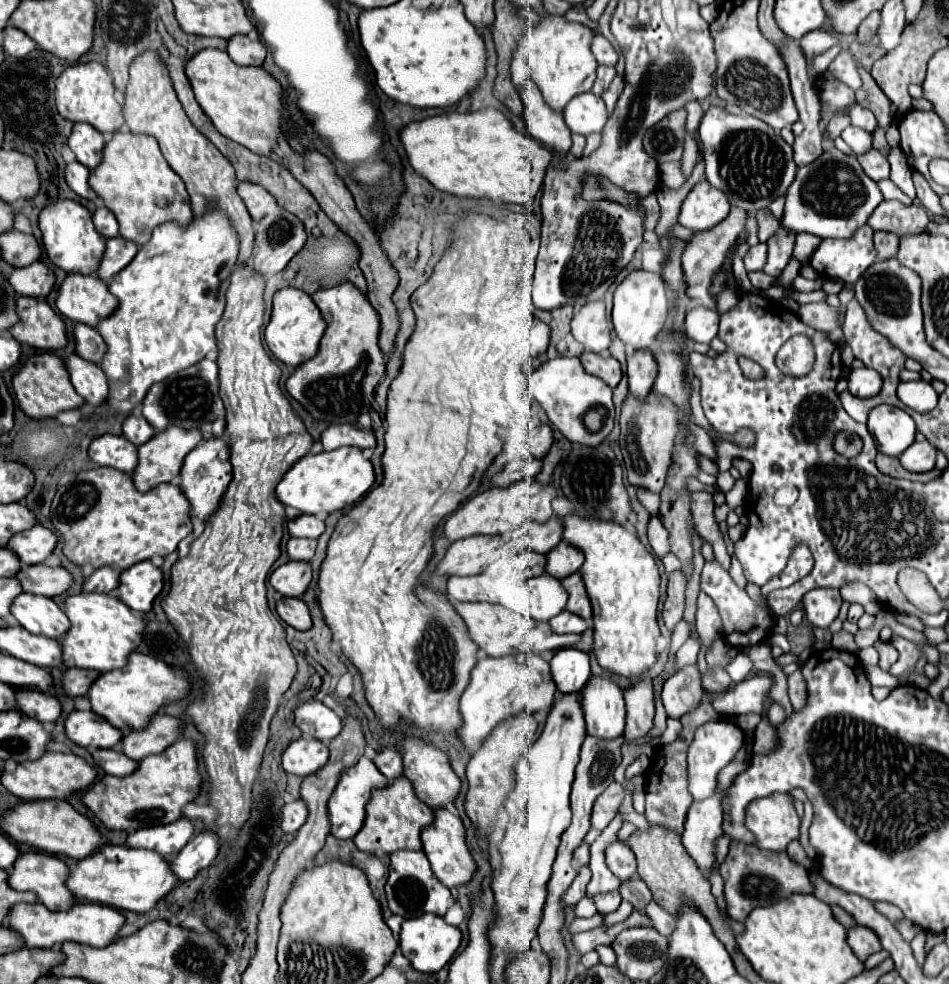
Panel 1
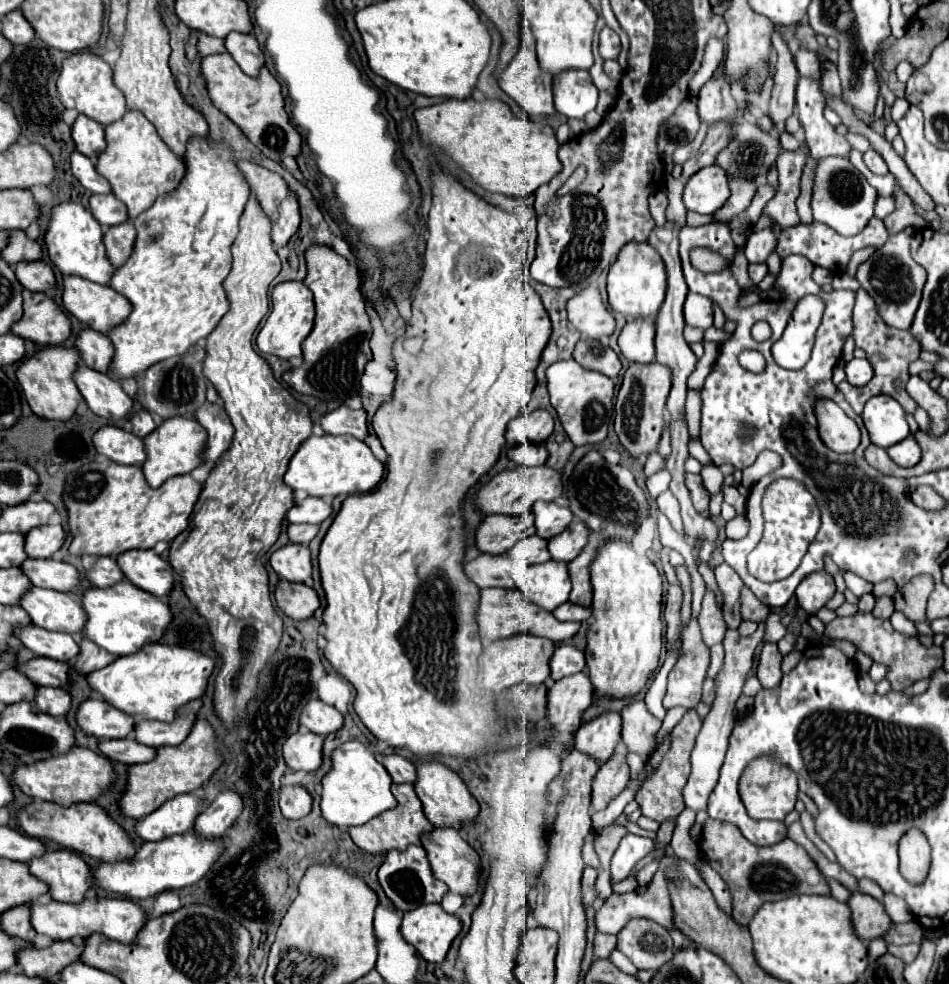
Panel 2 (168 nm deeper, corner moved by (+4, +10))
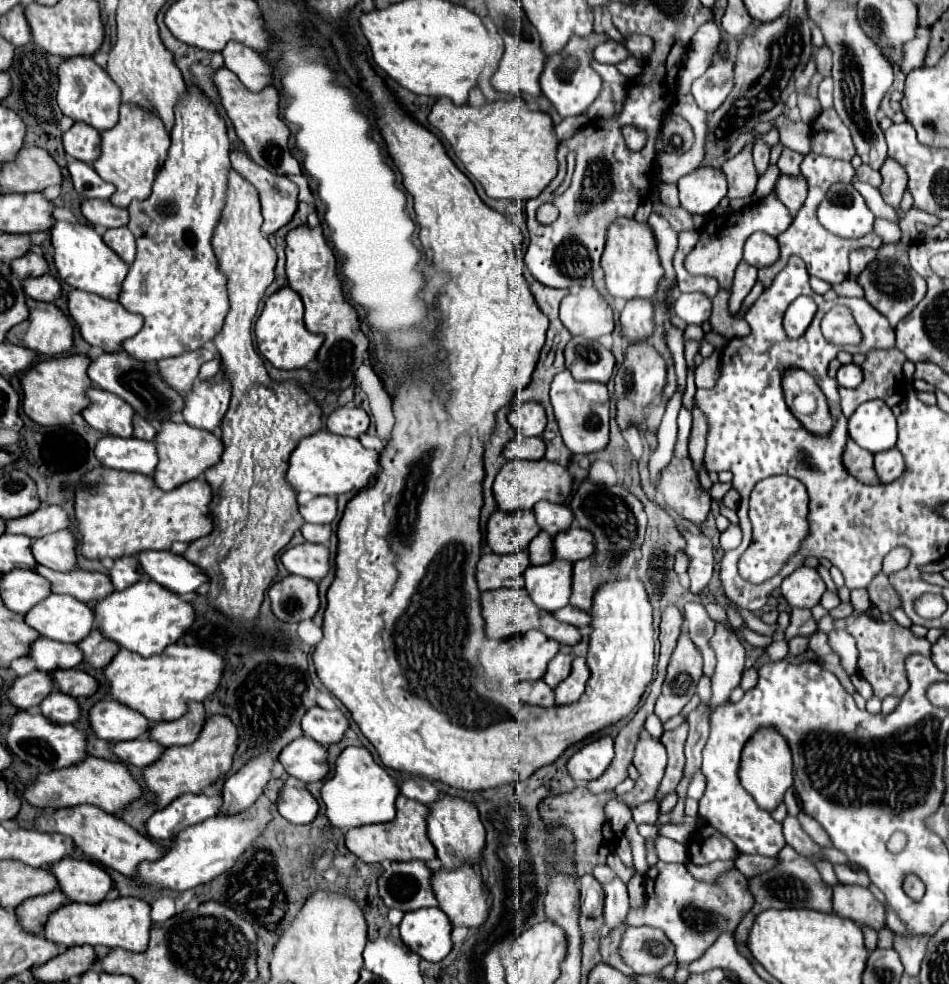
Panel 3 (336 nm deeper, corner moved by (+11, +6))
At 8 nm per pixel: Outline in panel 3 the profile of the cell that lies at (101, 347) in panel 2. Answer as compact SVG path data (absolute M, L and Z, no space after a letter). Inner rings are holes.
M125 350L93 358L89 366L89 378L95 382L95 386L123 398L139 416L149 420L167 422L175 412L181 412L185 406L181 394L165 386L165 380L161 380L161 374L157 374L157 362L137 362L135 358L129 358Z

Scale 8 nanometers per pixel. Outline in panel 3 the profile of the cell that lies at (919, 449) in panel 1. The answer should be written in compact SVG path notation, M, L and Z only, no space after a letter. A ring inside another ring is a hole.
M891 448L887 452L877 452L873 456L873 466L877 470L877 476L883 484L889 484L893 480L897 480L903 470L905 470L905 464L903 464L903 456L897 448Z

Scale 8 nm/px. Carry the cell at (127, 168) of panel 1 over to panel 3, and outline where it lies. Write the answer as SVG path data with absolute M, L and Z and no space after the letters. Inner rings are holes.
M121 104L119 122L101 134L101 156L93 164L95 172L105 180L117 186L111 202L115 206L127 208L131 200L149 198L153 180L161 170L167 150L169 150L169 134L155 114L149 114L145 108L137 104Z

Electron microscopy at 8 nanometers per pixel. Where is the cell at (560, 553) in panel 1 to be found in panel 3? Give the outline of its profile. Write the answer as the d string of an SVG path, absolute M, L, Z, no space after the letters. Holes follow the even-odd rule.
M571 526L569 530L563 530L561 534L555 536L553 542L555 542L555 558L567 562L589 558L595 550L593 534L579 526Z

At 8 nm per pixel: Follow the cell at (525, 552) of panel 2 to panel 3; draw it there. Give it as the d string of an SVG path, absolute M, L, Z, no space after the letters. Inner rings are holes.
M539 532L537 538L533 538L533 542L527 548L531 564L547 564L555 558L553 554L553 538L549 538L545 532Z

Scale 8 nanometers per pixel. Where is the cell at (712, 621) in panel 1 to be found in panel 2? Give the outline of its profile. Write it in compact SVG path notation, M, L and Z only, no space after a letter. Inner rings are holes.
M706 590L706 594L704 594L698 624L700 624L702 640L708 648L714 646L716 642L724 640L726 622L724 622L724 616L722 616L722 608L716 602L716 594L712 590Z

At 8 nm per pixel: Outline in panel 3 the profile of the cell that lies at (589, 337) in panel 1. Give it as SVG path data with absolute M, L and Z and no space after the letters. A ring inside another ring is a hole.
M593 286L567 294L561 302L559 318L573 336L597 340L613 332L613 310Z

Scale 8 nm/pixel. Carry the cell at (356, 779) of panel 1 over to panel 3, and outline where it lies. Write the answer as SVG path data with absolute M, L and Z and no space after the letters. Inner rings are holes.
M349 746L341 752L335 762L333 778L327 778L321 788L321 798L325 802L325 814L329 822L337 828L355 828L363 824L383 824L391 822L397 814L395 800L399 796L397 782L381 768L367 748Z

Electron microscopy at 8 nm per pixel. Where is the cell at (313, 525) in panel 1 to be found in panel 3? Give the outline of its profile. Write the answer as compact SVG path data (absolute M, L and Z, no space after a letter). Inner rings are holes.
M315 496L305 506L299 506L299 512L305 522L329 524L337 516L337 498L333 496Z

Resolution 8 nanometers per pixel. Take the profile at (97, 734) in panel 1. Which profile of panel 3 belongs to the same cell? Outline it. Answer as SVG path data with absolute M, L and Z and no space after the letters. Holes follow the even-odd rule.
M113 700L97 702L91 708L89 720L95 734L111 743L145 736L145 730L151 726L151 722L147 718L141 718L137 710L129 710L129 706L121 706Z

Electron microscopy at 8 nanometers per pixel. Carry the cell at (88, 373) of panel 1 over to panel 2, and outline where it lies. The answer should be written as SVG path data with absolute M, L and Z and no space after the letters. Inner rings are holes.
M84 364L74 372L74 382L84 396L88 408L108 420L124 418L132 408L132 398L122 390L120 382L104 372L92 370Z

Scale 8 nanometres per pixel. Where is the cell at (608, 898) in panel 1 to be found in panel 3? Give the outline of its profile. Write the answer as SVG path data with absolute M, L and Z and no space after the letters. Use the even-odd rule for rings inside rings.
M621 836L621 840L617 842L617 848L615 852L621 856L621 860L629 866L633 866L633 858L631 858L631 846L629 846L629 840L625 836Z

